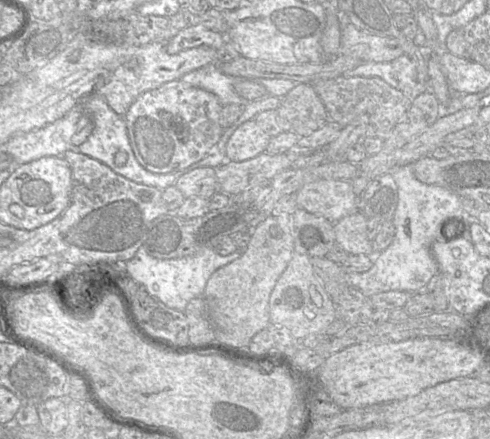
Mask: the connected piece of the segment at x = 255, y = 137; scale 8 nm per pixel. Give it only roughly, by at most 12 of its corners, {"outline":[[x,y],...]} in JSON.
{"outline":[[255,119],[227,143],[226,161],[265,153],[271,138]]}

